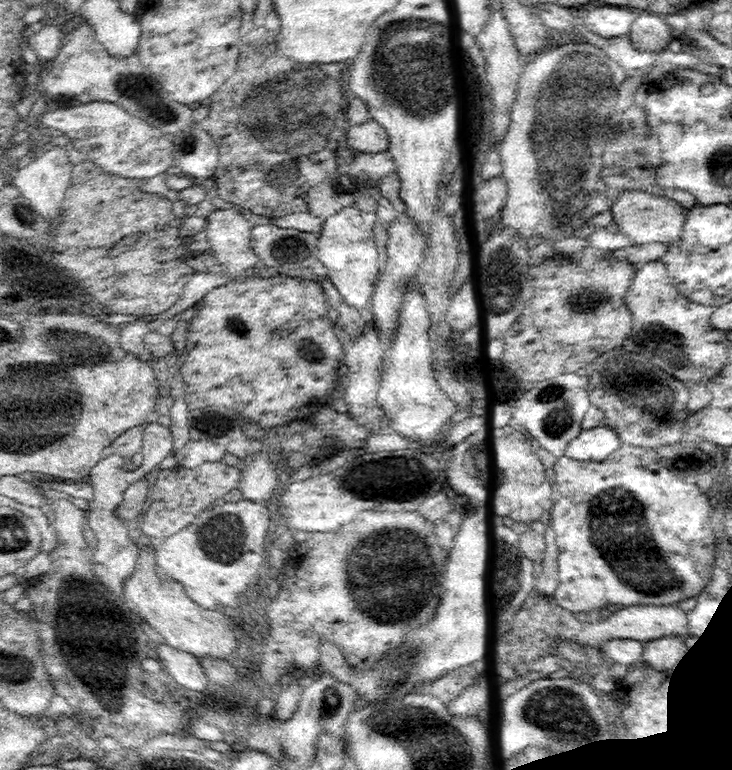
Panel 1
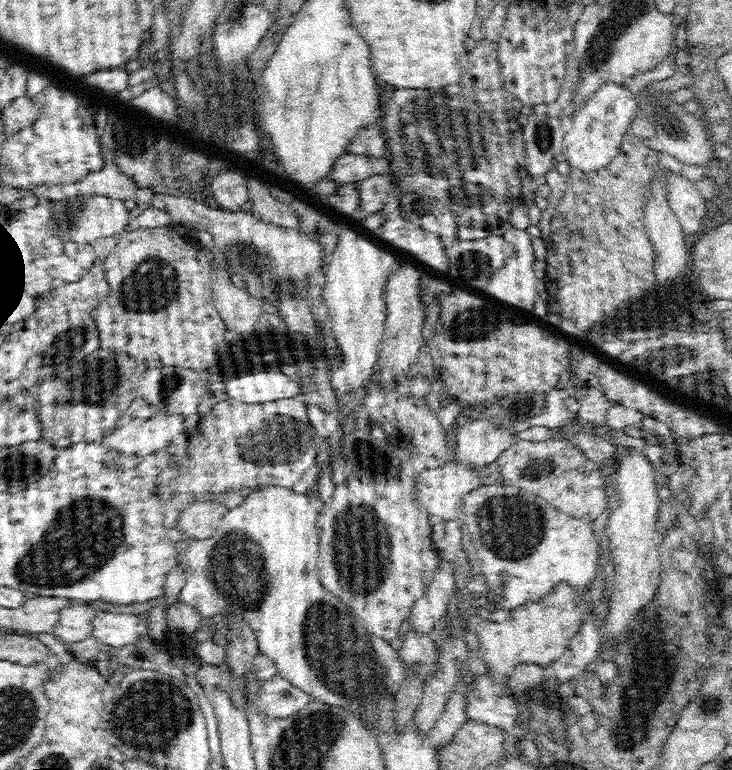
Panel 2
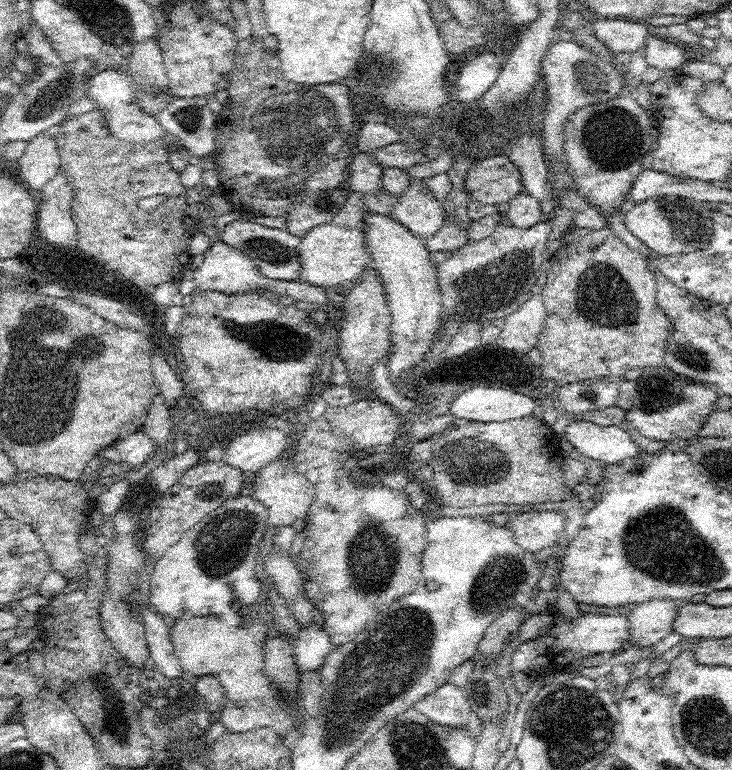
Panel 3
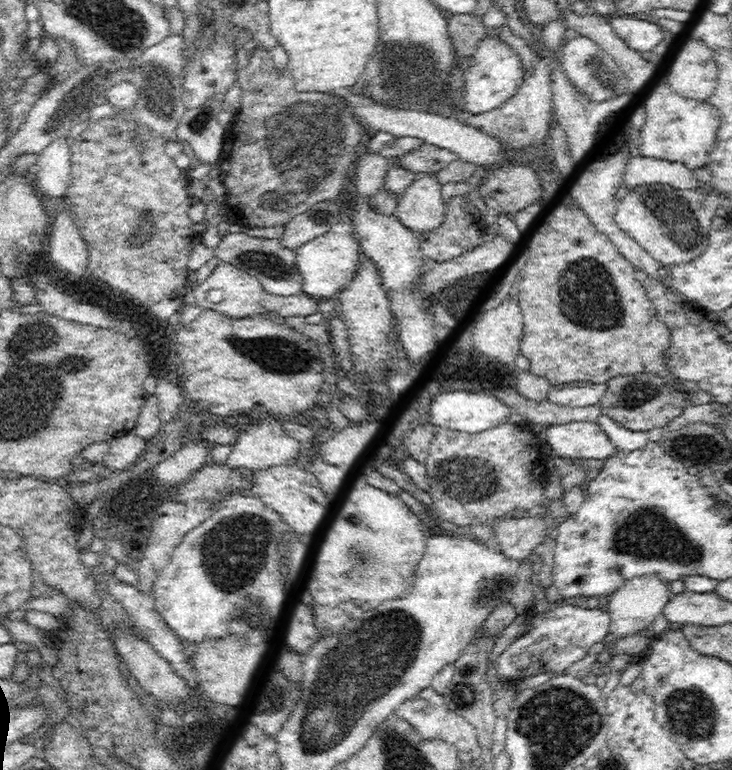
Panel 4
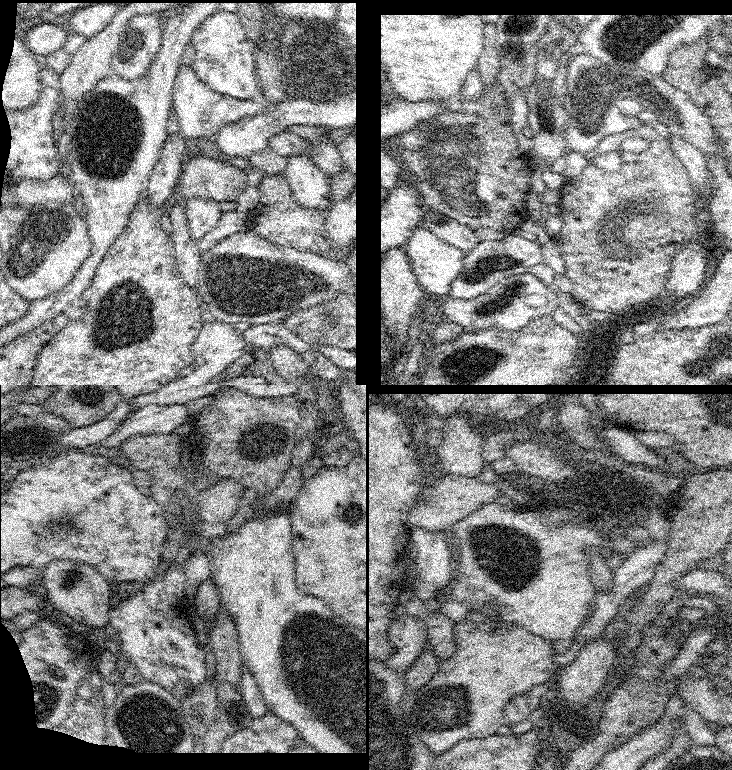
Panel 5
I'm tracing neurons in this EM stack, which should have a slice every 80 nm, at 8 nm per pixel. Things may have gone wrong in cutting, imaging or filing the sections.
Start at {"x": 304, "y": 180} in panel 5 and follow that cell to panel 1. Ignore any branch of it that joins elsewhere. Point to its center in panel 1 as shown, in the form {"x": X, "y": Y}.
{"x": 406, "y": 241}

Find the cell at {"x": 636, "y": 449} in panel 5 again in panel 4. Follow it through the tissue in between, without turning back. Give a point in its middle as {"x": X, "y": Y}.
{"x": 123, "y": 451}

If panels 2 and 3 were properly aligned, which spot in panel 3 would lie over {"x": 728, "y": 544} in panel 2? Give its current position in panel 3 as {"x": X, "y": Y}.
{"x": 31, "y": 586}

